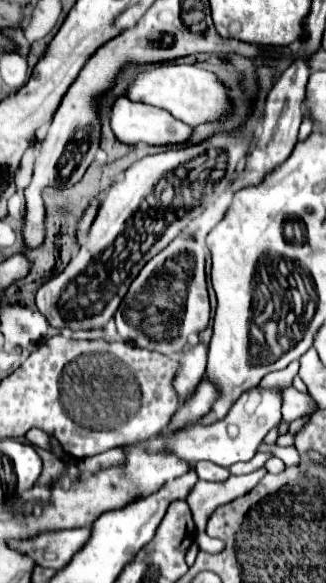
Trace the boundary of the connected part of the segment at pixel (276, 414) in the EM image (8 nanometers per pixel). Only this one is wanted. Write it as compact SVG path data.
M253 387L237 399L235 407L231 407L231 411L227 413L227 417L223 421L213 423L211 427L189 425L189 427L181 427L181 429L174 429L170 422L157 437L147 441L147 451L149 453L163 453L165 451L165 453L173 453L185 461L205 459L205 461L213 461L221 467L231 467L237 461L249 461L255 455L263 437L279 421L281 421L279 389L265 391L265 389Z

